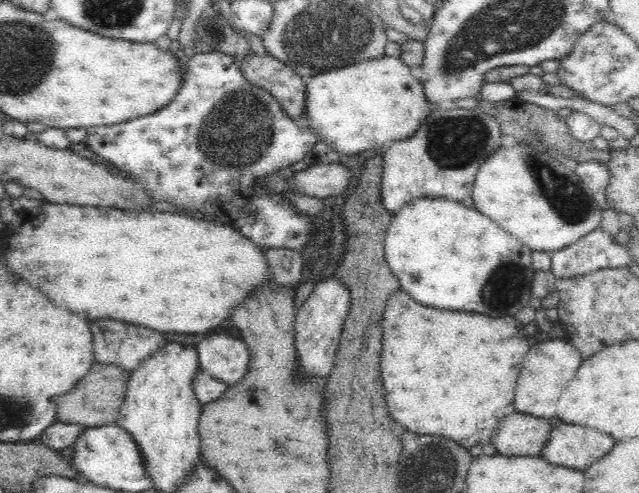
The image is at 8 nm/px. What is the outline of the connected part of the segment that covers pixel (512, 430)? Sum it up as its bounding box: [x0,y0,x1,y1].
[490,412,554,457]

